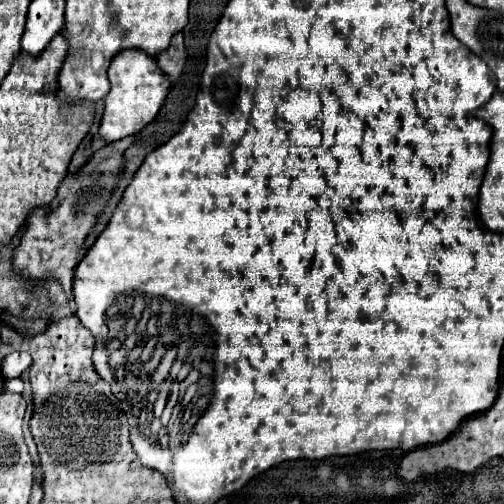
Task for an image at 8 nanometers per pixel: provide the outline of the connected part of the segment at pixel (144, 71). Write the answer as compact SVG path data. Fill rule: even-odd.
M123 50L119 52L109 66L111 90L105 96L105 110L99 124L99 134L105 142L115 142L119 138L131 136L147 126L159 112L169 92L171 82L157 66L157 60L145 54L143 50Z

